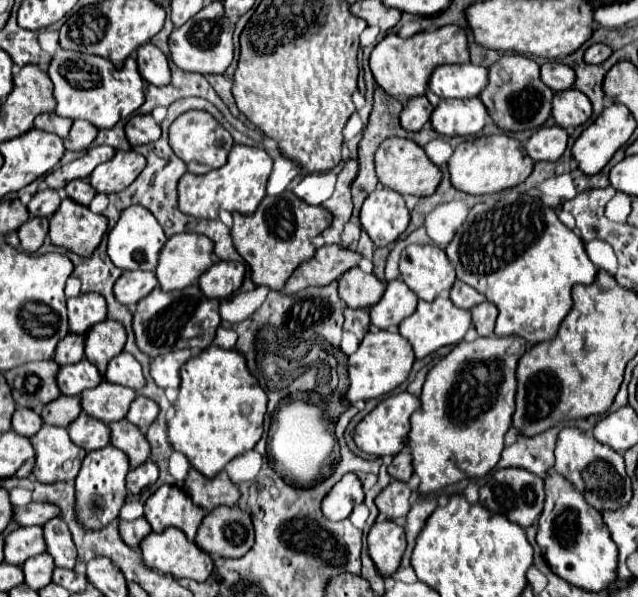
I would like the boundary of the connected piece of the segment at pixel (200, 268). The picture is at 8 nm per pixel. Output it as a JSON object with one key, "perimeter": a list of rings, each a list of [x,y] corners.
{"perimeter":[[[174,234],[160,250],[156,278],[164,292],[194,284],[214,264],[212,240],[204,234]]]}

